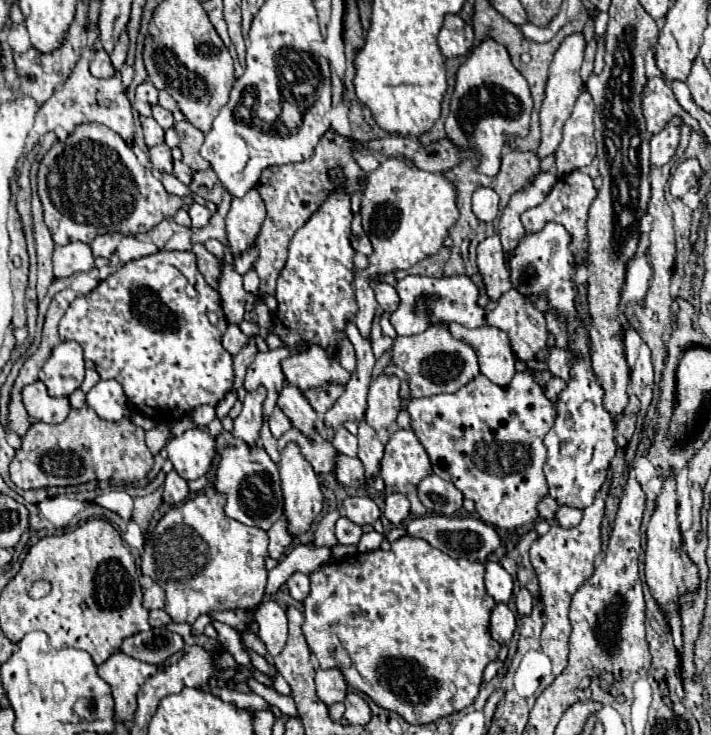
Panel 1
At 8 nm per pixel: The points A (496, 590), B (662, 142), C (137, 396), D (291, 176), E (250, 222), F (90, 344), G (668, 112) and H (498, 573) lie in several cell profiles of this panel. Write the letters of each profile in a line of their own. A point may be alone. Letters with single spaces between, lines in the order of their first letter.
A H
B
C F
D
E
G

